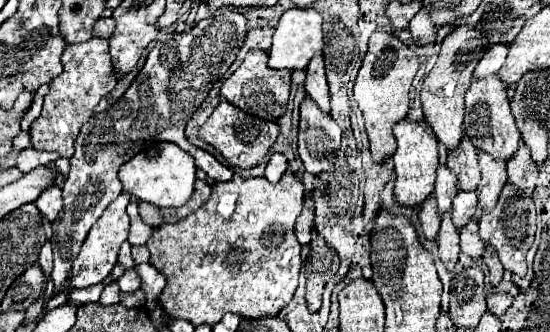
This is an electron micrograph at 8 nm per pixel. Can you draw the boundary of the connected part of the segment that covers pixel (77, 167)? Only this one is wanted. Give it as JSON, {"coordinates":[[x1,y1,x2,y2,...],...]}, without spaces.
{"coordinates":[[213,17,209,23,203,21,187,33,159,33,157,41,149,49,147,61,137,73,135,81,123,93,123,97,111,105,111,109,93,115,83,127,75,141,75,153,69,159,71,171,63,185,65,203,59,217,53,221,53,271,51,281,55,291,67,293,67,301,73,305,96,303,104,286,99,283,87,288,69,285,69,273,73,261,83,245,83,239,91,225,103,215,107,205,121,193,121,181,117,177,119,167,139,153,147,141,171,141,183,151,195,157,199,169,203,169,215,181,227,181,233,171,219,163,211,153,191,145,185,137,185,125,195,109,207,99,215,81,231,67,237,55,227,55,223,49,223,19]]}

